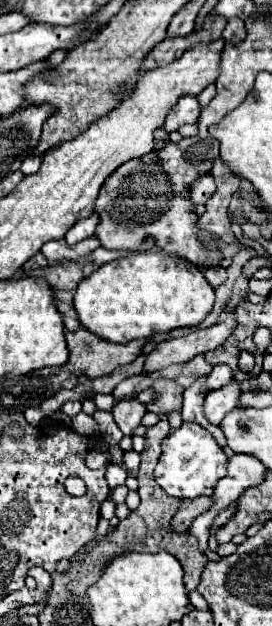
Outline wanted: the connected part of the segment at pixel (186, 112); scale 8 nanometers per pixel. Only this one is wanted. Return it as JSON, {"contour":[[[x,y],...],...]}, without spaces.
{"contour":[[[183,96],[183,98],[179,100],[179,104],[175,104],[175,106],[171,108],[171,112],[167,114],[167,118],[165,118],[163,126],[161,126],[161,128],[167,132],[167,140],[163,140],[163,144],[157,146],[155,150],[161,150],[161,148],[165,148],[165,146],[169,144],[169,134],[171,134],[173,130],[179,130],[183,124],[195,124],[199,112],[201,112],[201,110],[199,110],[197,98],[193,98],[193,96]]]}

